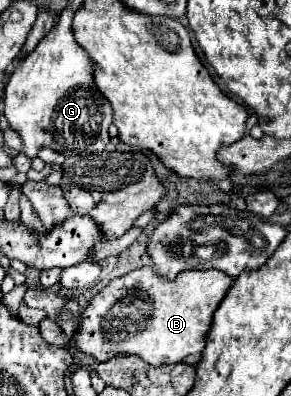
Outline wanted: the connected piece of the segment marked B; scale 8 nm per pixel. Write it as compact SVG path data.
M152 267L130 271L110 281L82 311L82 325L74 335L78 351L92 355L98 363L116 355L142 357L152 367L182 363L184 357L202 353L212 315L230 289L232 279L216 269L182 271L176 281L158 277Z

